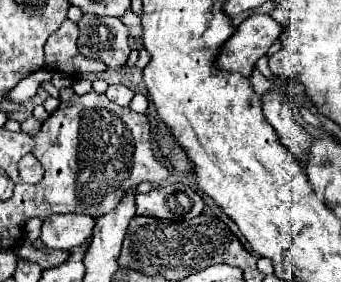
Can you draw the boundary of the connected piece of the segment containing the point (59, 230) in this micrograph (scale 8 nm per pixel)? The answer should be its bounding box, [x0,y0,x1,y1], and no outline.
[39,214,95,250]

